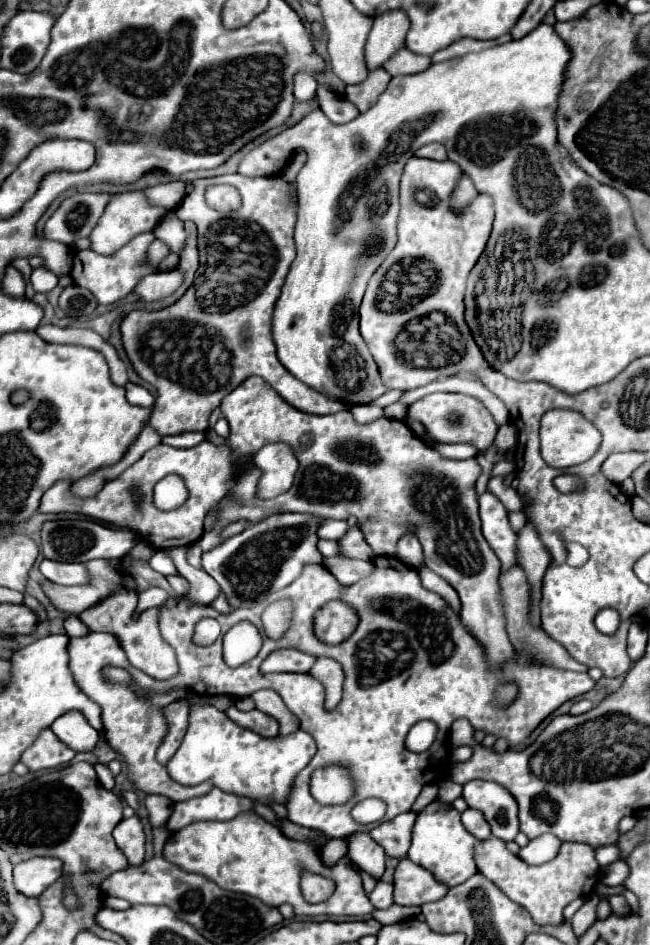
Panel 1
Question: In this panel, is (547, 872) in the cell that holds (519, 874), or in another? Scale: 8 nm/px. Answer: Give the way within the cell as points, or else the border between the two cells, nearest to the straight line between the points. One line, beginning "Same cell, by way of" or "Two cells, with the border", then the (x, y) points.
Same cell, by way of (533, 872)

